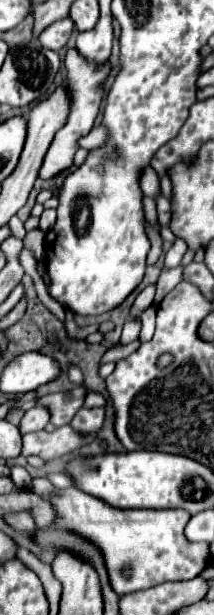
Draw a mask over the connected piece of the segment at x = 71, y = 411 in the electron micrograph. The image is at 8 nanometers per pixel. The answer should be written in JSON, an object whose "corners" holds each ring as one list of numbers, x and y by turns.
{"corners":[[81,387,71,391,61,391,61,393,47,393,37,399,37,405,47,407,47,411,51,411,51,423,55,427,63,427,73,419,77,409,83,405,85,393,87,391]]}

